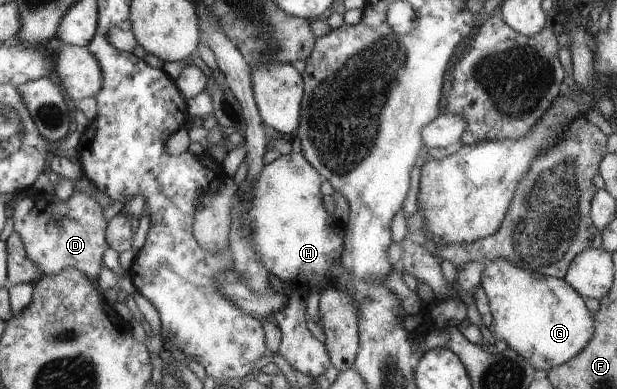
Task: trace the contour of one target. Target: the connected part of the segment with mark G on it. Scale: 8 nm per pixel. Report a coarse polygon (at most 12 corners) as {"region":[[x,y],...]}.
{"region":[[484,266],[488,329],[534,370],[580,354],[596,323],[565,279]]}

